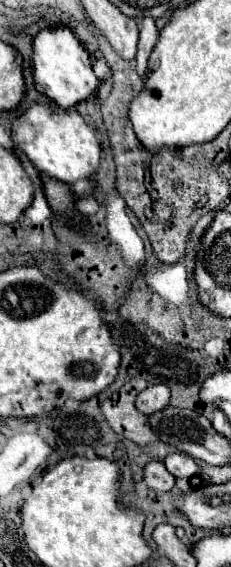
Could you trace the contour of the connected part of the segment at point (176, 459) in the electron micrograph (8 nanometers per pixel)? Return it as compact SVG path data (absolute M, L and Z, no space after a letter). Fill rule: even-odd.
M182 452L168 454L164 464L166 464L168 472L176 478L192 478L198 472L198 464L194 462L194 458L190 458L188 454L182 454Z

